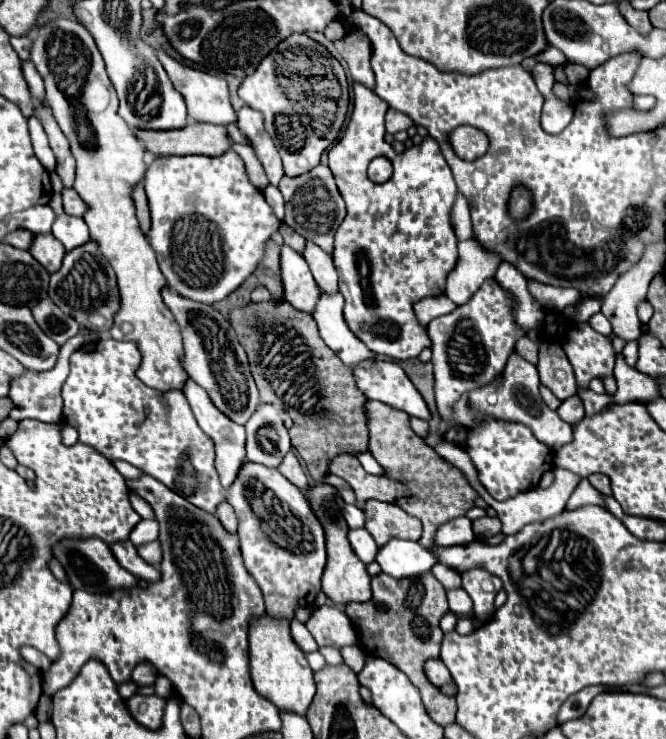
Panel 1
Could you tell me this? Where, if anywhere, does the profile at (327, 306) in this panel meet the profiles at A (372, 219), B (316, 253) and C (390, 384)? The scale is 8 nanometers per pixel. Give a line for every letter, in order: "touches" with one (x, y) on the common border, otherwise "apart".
A: touches (349, 328)
B: touches (328, 290)
C: touches (363, 361)

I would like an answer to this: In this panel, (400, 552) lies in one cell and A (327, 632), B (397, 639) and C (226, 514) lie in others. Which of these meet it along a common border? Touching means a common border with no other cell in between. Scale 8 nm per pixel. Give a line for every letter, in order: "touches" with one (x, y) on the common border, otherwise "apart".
A: apart
B: touches (406, 576)
C: apart

